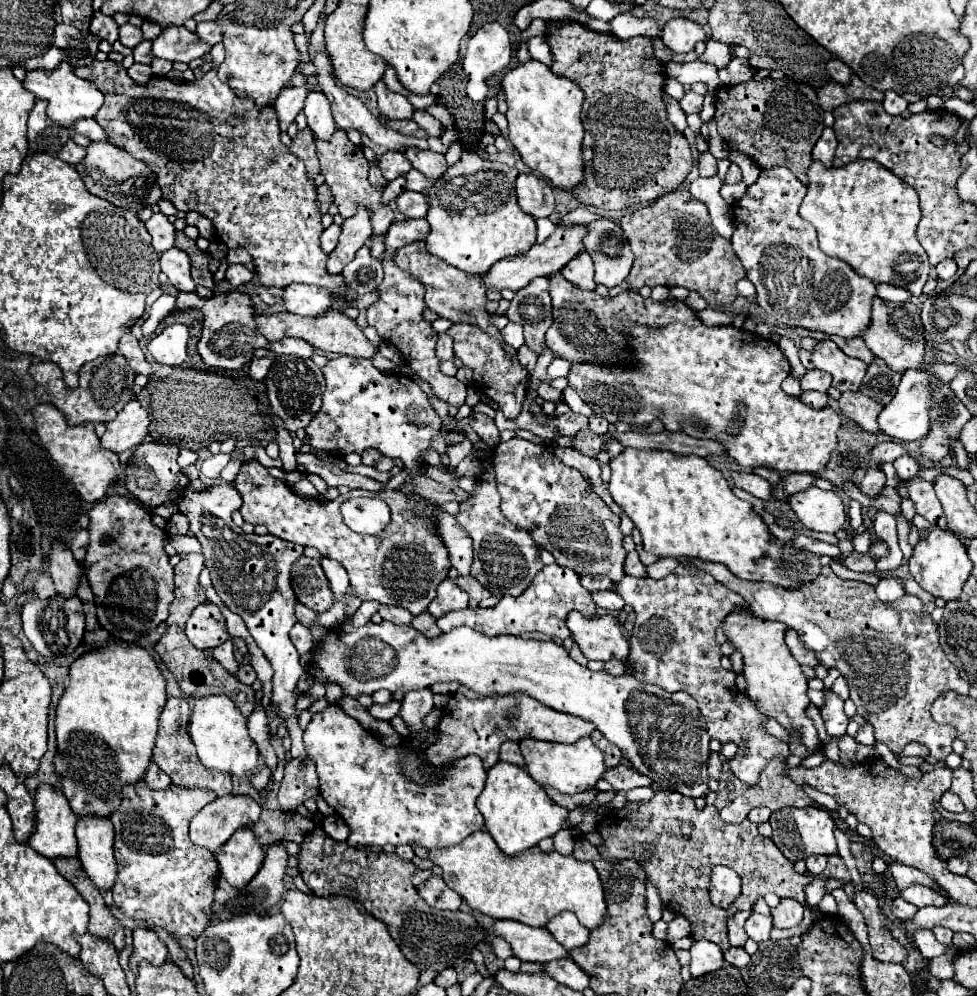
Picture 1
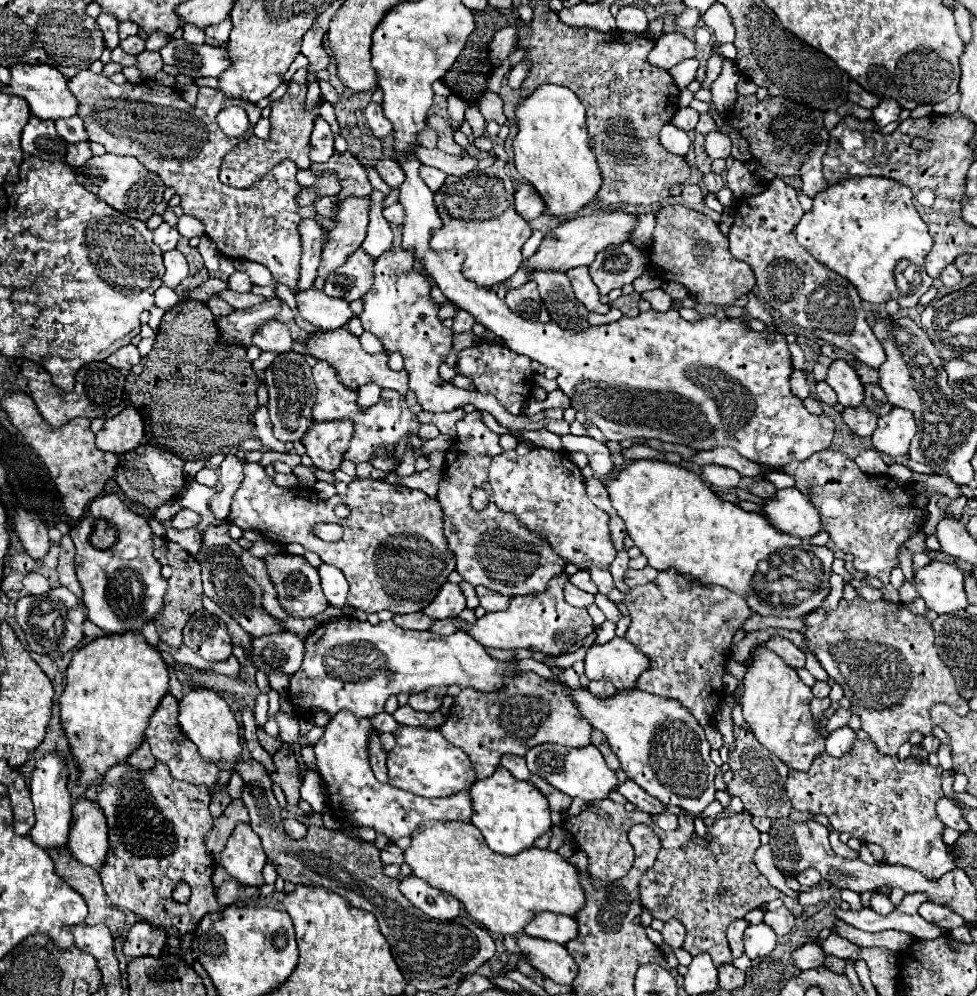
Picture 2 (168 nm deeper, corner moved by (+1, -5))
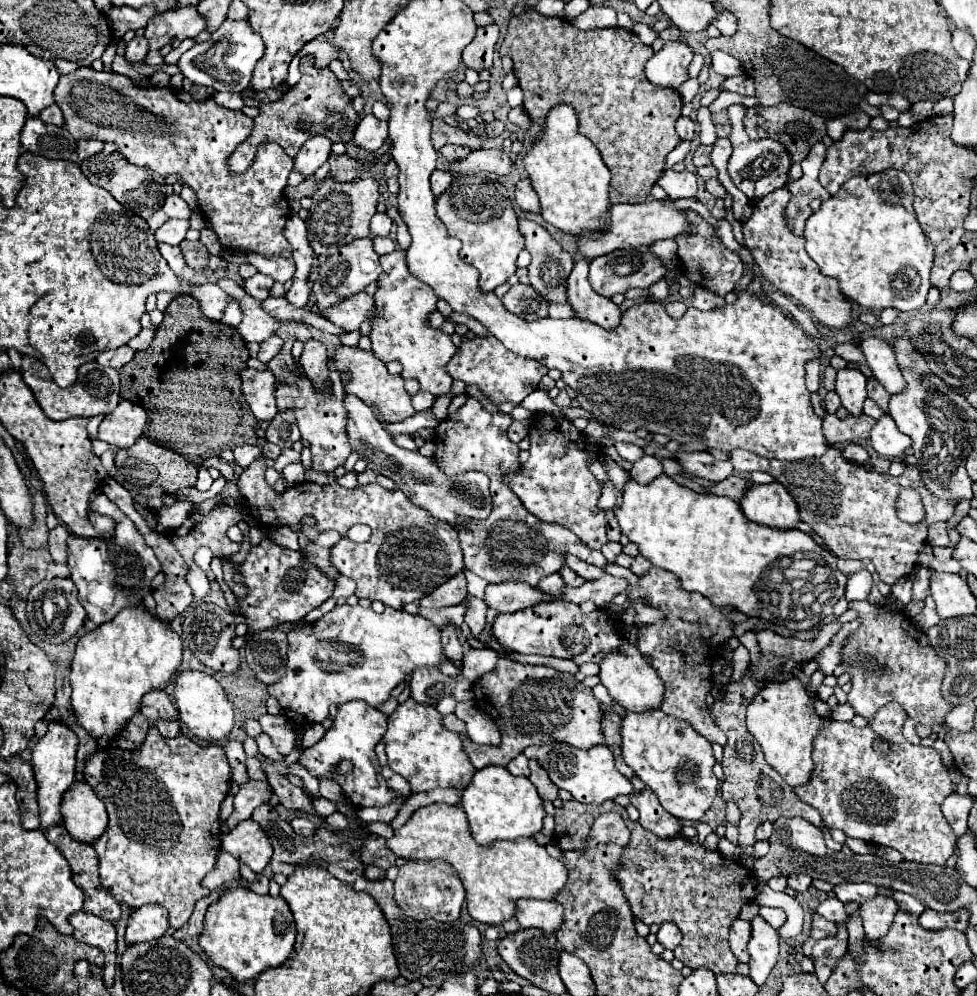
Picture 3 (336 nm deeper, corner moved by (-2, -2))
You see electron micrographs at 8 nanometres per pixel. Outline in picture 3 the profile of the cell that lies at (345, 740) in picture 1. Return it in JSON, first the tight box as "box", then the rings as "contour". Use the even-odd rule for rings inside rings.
{"box":[300,700,394,808],"contour":[[[350,700],[342,706],[338,706],[338,714],[332,722],[332,726],[326,730],[324,738],[314,744],[312,748],[304,750],[300,754],[300,764],[316,778],[332,778],[342,786],[342,792],[350,804],[356,808],[364,806],[386,806],[394,800],[394,792],[390,792],[386,780],[380,774],[380,764],[374,752],[374,746],[380,742],[380,738],[386,732],[386,716],[378,710],[368,706],[362,700]],[[342,760],[352,762],[352,770],[348,774],[338,774],[336,768]]]}

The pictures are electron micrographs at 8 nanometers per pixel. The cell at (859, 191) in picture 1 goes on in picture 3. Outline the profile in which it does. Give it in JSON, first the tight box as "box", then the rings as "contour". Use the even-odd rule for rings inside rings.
{"box":[804,170,934,312],"contour":[[[886,170],[846,180],[838,194],[824,200],[820,210],[806,220],[804,238],[808,256],[820,266],[824,276],[836,278],[842,294],[850,302],[856,302],[862,310],[880,312],[884,308],[896,308],[900,312],[912,312],[926,304],[926,294],[932,286],[930,268],[934,260],[934,246],[918,226],[912,200],[914,192],[908,174],[902,170]]]}

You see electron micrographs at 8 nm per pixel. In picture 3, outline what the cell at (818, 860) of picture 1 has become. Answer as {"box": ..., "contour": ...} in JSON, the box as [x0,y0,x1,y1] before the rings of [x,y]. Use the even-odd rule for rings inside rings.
{"box":[788,874,812,892],"contour":[[[792,874],[792,876],[788,876],[788,886],[792,890],[796,890],[796,892],[804,892],[810,886],[810,882],[812,882],[812,878],[806,876],[806,874]]]}

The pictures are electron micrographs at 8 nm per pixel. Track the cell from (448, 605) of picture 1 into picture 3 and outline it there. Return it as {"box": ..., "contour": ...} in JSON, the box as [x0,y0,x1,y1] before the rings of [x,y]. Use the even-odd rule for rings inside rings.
{"box":[418,572,468,608],"contour":[[[460,572],[454,578],[450,578],[448,582],[444,582],[442,586],[438,586],[432,594],[422,598],[418,604],[426,606],[426,608],[444,608],[444,606],[454,606],[454,604],[462,602],[466,596],[468,596],[466,578],[464,578],[464,572]]]}

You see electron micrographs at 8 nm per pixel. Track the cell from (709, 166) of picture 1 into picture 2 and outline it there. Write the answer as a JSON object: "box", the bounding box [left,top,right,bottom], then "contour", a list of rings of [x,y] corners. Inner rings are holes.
{"box":[703,173,725,193],"contour":[[[707,173],[707,175],[703,175],[703,187],[705,187],[709,193],[717,193],[717,191],[721,191],[721,189],[725,187],[725,183],[723,183],[721,175]]]}

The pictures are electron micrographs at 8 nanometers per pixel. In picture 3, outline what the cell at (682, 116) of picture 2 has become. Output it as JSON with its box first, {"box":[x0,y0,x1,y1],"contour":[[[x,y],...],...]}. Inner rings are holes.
{"box":[676,116,694,142],"contour":[[[680,116],[678,122],[676,122],[676,132],[678,132],[680,140],[688,140],[690,142],[692,136],[694,136],[694,122],[690,118]]]}

